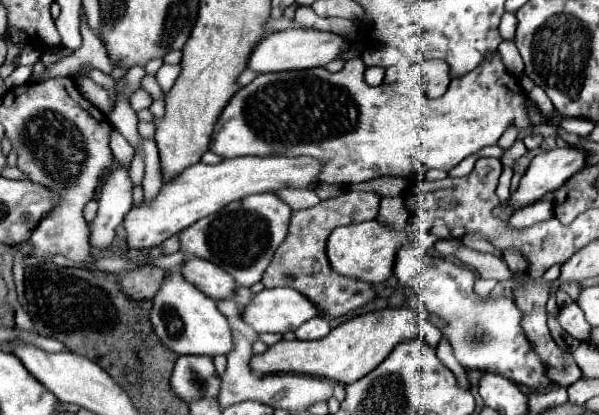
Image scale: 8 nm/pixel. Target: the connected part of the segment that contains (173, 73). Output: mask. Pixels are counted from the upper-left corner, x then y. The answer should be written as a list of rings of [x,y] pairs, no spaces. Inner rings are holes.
[[[162,65],[156,73],[156,79],[158,79],[158,85],[162,87],[162,91],[166,93],[172,88],[175,80],[180,74],[180,65]]]

